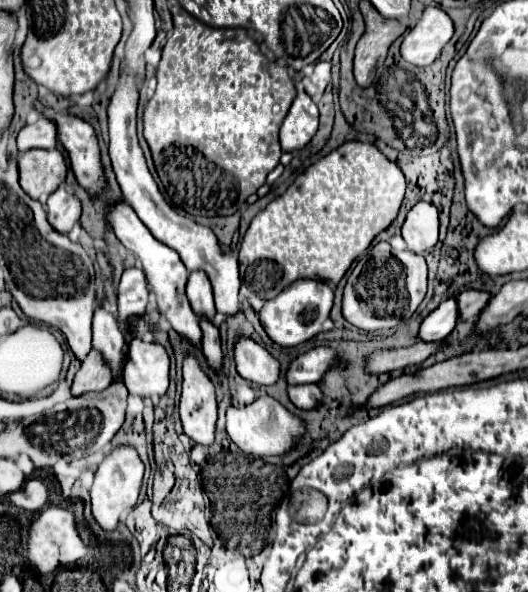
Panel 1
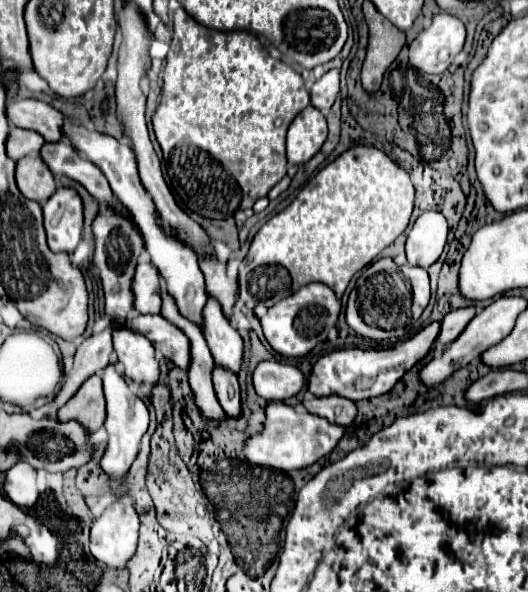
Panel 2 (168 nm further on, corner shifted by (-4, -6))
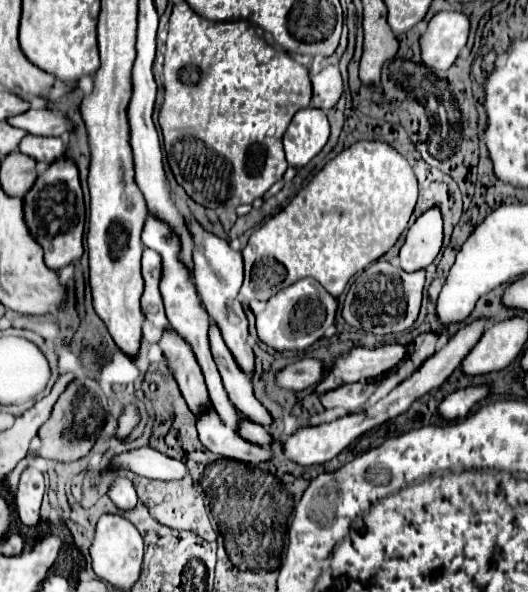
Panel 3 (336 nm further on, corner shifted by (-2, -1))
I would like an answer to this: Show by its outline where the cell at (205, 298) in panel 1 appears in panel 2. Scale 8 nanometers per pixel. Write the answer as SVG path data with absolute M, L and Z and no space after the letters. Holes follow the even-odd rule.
M208 297L204 305L204 329L206 343L212 351L212 357L224 369L238 373L242 365L242 337L230 325L228 317L224 319L224 311L216 305L214 297Z

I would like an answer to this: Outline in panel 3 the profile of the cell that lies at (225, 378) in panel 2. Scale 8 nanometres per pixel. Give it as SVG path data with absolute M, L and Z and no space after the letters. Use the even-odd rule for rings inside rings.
M240 416L240 434L244 440L250 440L252 444L258 444L258 446L270 446L274 442L274 438L266 428L246 420L244 416Z

